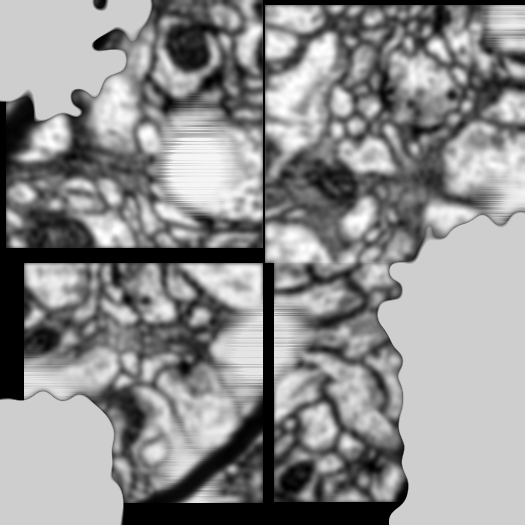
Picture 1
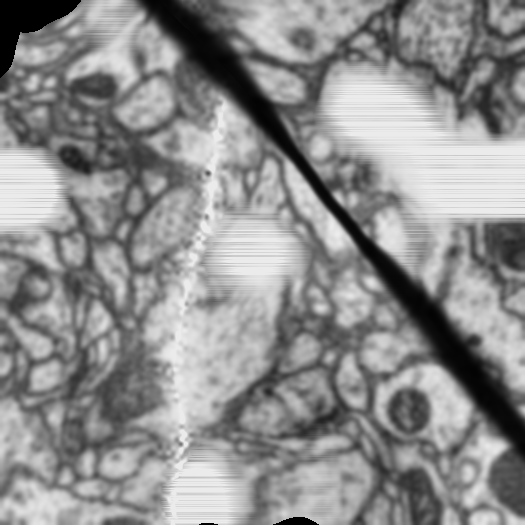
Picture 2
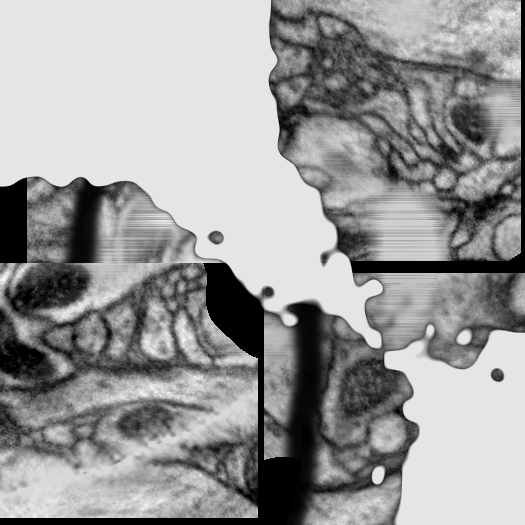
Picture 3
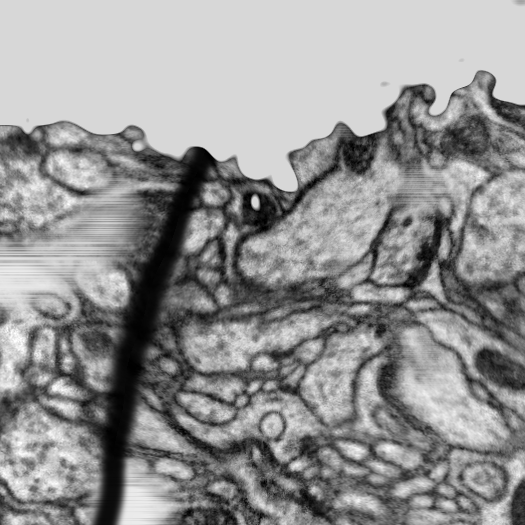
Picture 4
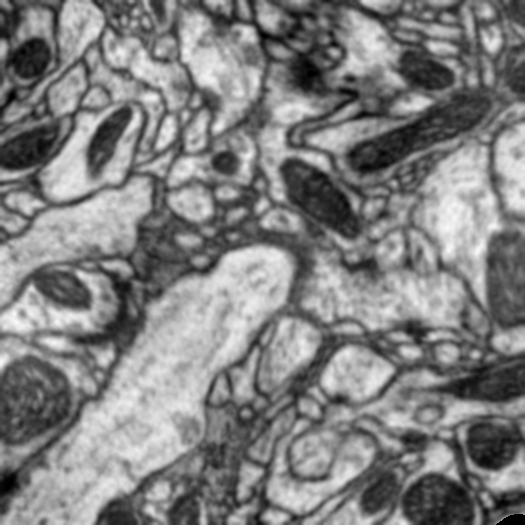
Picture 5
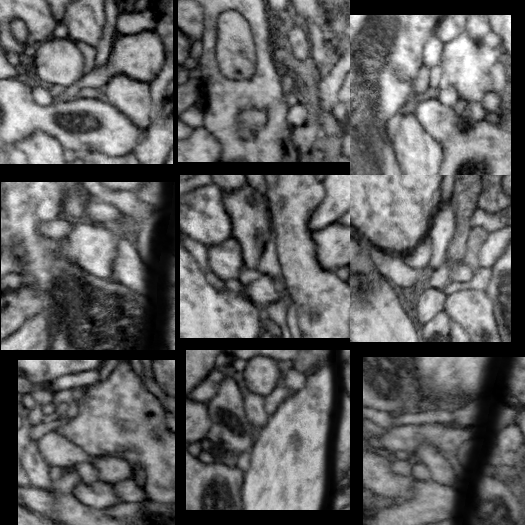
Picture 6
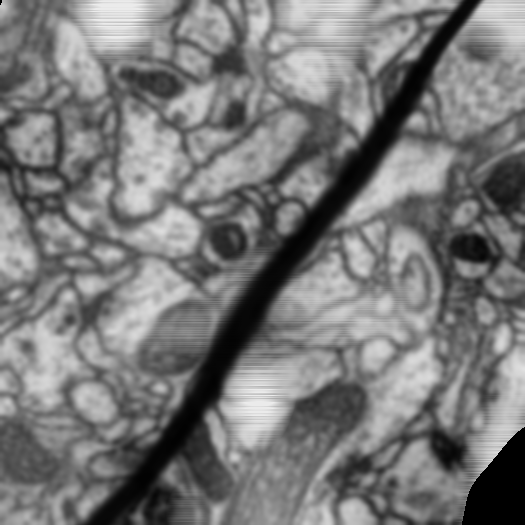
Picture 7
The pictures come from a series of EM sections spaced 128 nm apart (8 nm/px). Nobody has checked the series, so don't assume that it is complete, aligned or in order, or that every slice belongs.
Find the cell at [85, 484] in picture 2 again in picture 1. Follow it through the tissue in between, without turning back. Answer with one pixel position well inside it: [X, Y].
[342, 104]

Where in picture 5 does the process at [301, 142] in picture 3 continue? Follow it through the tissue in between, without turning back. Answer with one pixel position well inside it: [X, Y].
[355, 455]

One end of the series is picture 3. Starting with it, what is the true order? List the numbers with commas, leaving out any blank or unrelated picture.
3, 5, 7, 6, 1, 4, 2

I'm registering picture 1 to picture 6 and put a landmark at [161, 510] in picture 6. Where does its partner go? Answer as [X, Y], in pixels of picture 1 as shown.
[339, 138]

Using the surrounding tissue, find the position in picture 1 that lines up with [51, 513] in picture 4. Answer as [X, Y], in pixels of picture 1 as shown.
[246, 232]

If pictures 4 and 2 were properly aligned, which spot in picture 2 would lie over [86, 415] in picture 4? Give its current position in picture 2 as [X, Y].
[400, 69]

